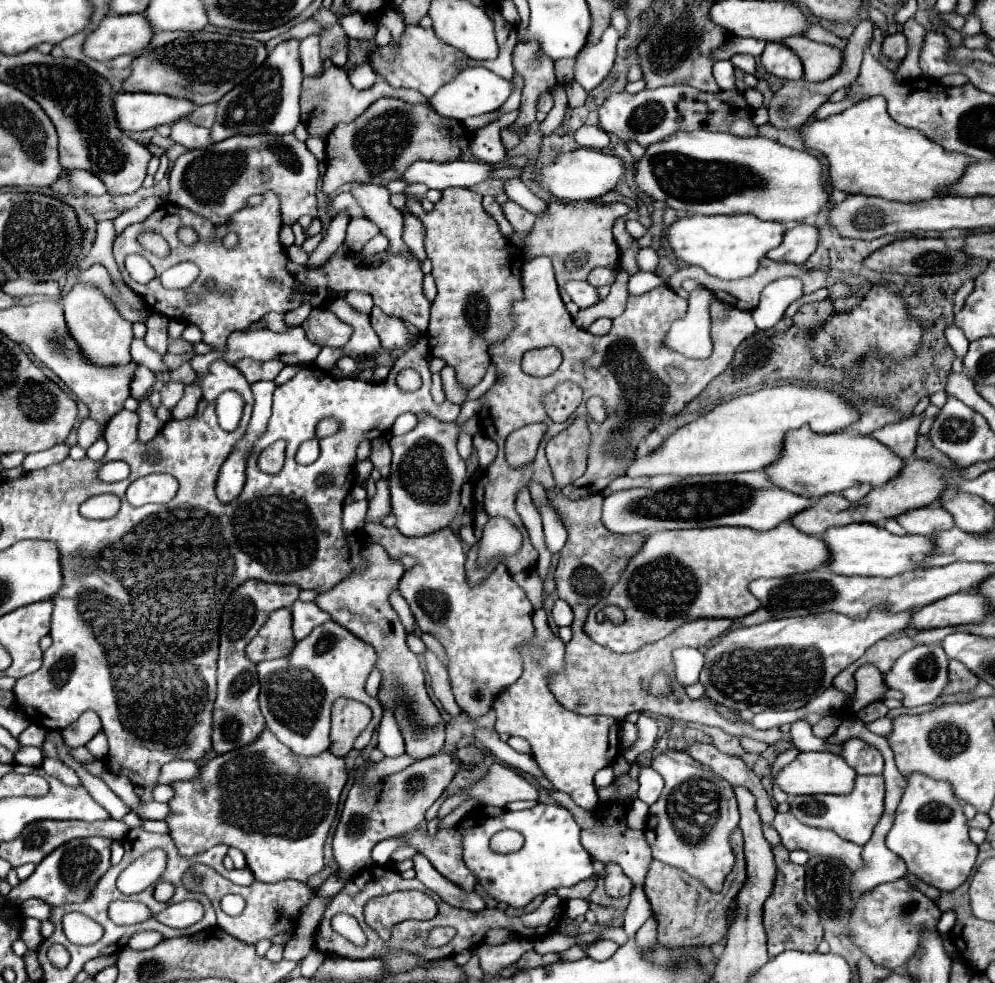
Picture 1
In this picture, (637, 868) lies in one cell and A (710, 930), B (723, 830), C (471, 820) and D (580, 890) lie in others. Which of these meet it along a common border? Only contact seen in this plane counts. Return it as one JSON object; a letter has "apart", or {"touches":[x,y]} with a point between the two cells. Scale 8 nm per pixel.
{"A":{"touches":[647,873]},"B":{"touches":[647,845]},"C":{"touches":[583,845]},"D":"apart"}

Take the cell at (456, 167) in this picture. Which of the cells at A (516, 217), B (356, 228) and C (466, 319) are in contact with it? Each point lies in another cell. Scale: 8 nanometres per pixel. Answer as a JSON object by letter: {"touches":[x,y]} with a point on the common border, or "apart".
{"A":"apart","B":"apart","C":{"touches":[455,186]}}

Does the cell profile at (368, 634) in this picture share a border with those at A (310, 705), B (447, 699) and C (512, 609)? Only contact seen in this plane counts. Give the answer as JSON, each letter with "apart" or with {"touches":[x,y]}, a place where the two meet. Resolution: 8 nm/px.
{"A":{"touches":[358,637]},"B":{"touches":[425,671]},"C":{"touches":[383,549]}}

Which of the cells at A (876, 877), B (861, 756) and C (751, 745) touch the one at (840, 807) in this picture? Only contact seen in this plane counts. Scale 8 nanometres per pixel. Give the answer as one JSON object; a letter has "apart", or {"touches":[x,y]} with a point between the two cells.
{"A":{"touches":[873,830]},"B":{"touches":[869,775]},"C":"apart"}

